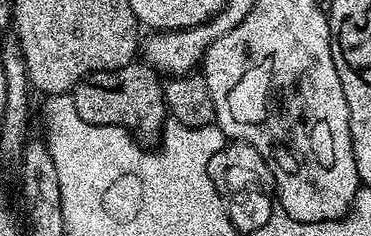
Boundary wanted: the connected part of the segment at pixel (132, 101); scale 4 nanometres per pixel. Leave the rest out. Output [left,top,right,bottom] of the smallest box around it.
[70,63,169,142]

